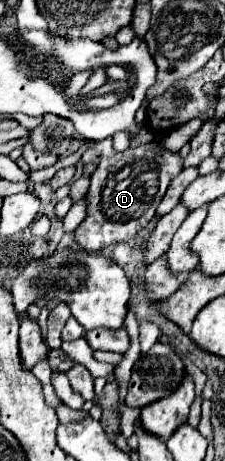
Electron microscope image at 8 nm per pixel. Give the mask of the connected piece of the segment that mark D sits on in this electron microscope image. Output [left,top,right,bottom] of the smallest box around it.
[74,139,184,253]

